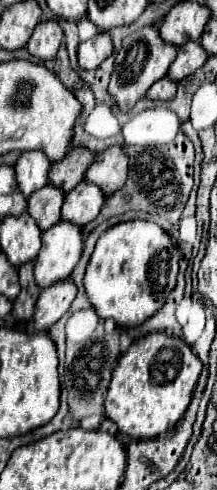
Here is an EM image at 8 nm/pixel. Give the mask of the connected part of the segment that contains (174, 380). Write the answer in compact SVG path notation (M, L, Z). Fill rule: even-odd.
M165 332L147 334L119 358L105 396L105 416L131 438L159 436L183 418L201 368L201 360L181 338L171 338Z

